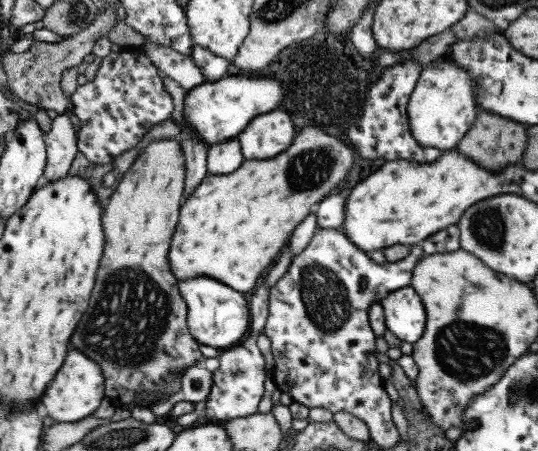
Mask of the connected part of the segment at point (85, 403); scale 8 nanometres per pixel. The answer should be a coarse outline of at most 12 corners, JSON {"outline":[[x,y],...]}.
{"outline":[[68,348],[39,399],[53,423],[90,416],[104,398],[100,366]]}

